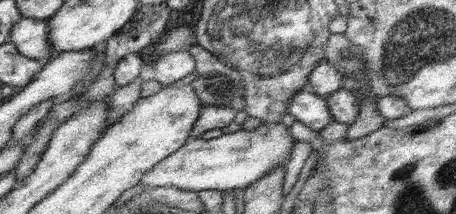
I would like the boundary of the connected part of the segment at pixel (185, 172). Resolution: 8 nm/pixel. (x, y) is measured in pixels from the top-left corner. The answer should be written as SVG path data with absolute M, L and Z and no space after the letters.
M278 122L278 124L262 123L258 128L251 131L242 129L233 133L223 133L222 136L209 140L205 140L202 137L190 138L187 140L187 144L146 174L139 184L143 184L148 188L173 187L190 192L200 190L244 190L248 186L258 182L260 178L266 177L267 174L271 173L271 170L276 170L279 166L286 165L287 162L290 162L295 144L295 136L288 130L288 126L281 122Z

